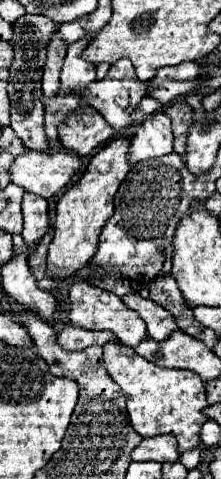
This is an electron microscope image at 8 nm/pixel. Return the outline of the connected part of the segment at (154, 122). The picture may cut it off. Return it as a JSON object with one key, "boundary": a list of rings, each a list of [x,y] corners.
{"boundary":[[[161,111],[143,121],[129,143],[129,165],[135,165],[145,159],[163,157],[173,153],[173,133],[171,133],[171,119]]]}

